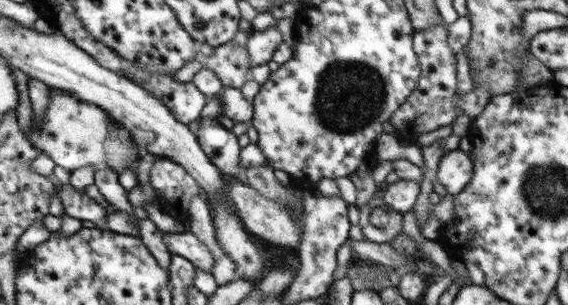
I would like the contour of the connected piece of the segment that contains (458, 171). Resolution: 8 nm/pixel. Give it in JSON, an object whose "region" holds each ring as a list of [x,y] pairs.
{"region":[[[460,148],[448,152],[439,161],[437,178],[447,193],[454,196],[462,193],[473,178],[474,163],[469,153]]]}

